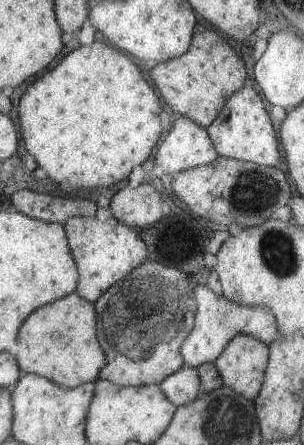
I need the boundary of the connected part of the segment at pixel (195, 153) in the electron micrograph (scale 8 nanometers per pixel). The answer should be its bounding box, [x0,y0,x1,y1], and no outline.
[154,117,218,176]

